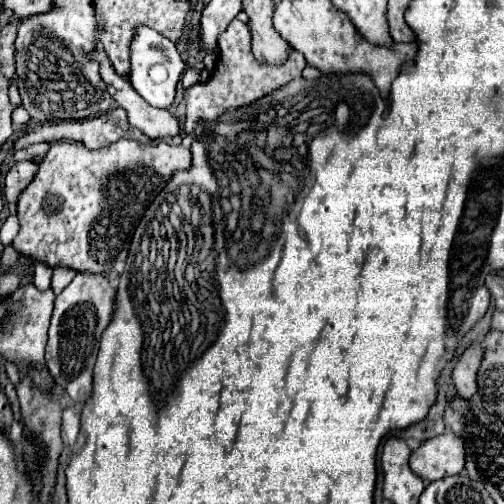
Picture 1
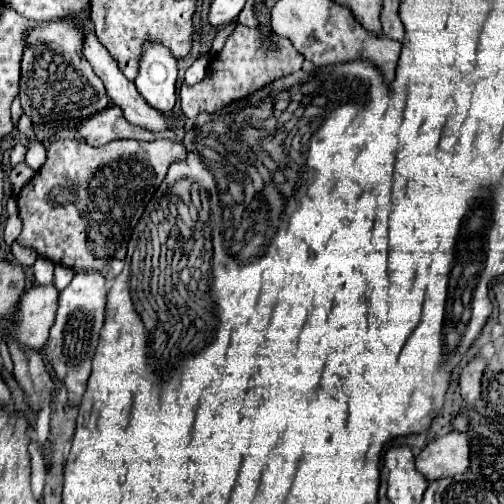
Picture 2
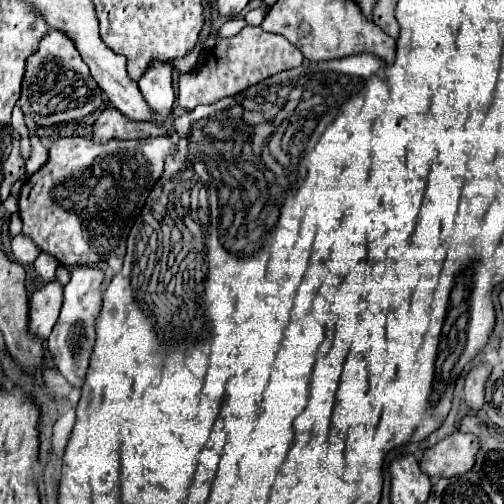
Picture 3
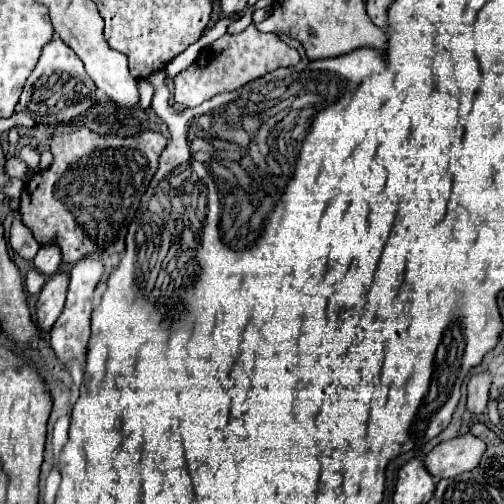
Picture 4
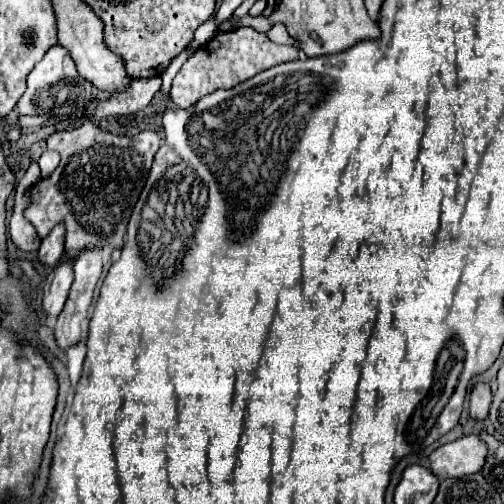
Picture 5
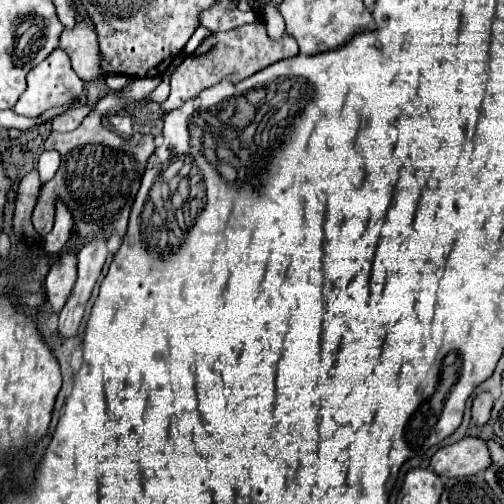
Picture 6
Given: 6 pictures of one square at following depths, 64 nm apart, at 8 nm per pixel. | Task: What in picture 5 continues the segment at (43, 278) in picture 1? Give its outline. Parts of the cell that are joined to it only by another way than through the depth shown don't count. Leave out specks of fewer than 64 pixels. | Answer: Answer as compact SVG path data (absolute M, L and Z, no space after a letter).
M58 224L48 234L48 238L42 240L40 250L38 250L38 262L48 268L54 268L60 262L62 254L64 254L64 226Z

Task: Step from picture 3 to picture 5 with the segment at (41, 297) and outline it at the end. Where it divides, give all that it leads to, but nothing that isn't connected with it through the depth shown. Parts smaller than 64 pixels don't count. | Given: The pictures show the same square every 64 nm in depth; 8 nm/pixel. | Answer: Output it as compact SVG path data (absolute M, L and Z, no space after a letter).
M60 262L44 280L44 296L42 296L42 312L46 316L58 316L68 298L68 290L72 286L74 274L70 262Z

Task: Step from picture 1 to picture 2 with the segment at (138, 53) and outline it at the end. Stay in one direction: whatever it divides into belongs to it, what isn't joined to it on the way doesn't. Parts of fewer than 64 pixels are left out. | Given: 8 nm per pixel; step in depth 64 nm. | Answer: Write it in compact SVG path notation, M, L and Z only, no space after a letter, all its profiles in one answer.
M144 40L138 76L134 80L140 96L160 112L170 112L176 98L178 58L158 40Z

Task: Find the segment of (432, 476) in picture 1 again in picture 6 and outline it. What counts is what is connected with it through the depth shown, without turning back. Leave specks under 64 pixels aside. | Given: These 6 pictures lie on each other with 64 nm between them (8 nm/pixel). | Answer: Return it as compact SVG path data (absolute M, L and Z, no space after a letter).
M466 436L460 442L440 448L432 456L430 464L438 476L448 476L448 478L472 476L488 468L490 452L482 438Z

